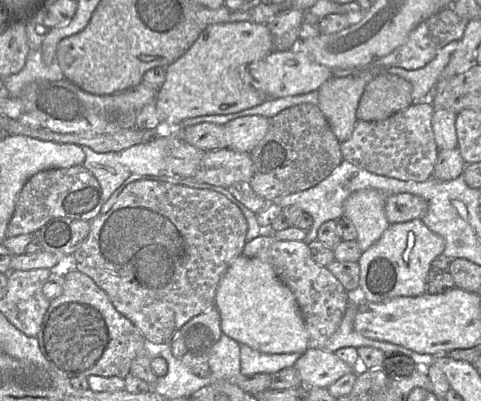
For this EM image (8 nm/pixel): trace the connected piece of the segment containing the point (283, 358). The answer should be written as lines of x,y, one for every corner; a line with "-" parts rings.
246,344
240,345
241,373
273,374
295,365
302,353
267,354
257,351

